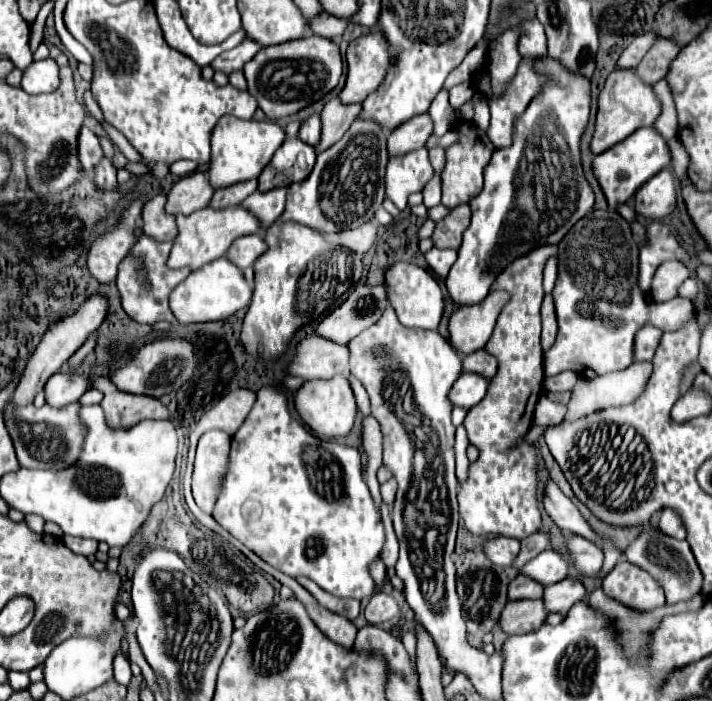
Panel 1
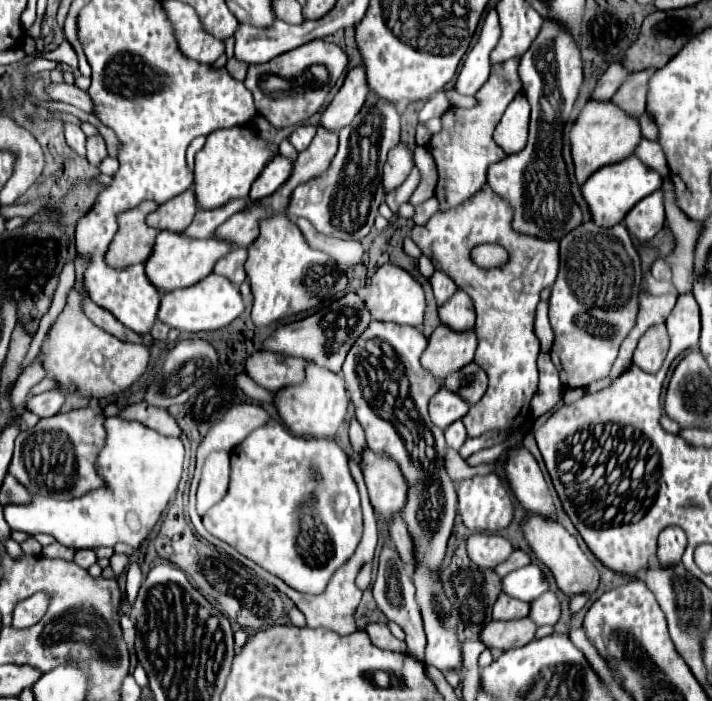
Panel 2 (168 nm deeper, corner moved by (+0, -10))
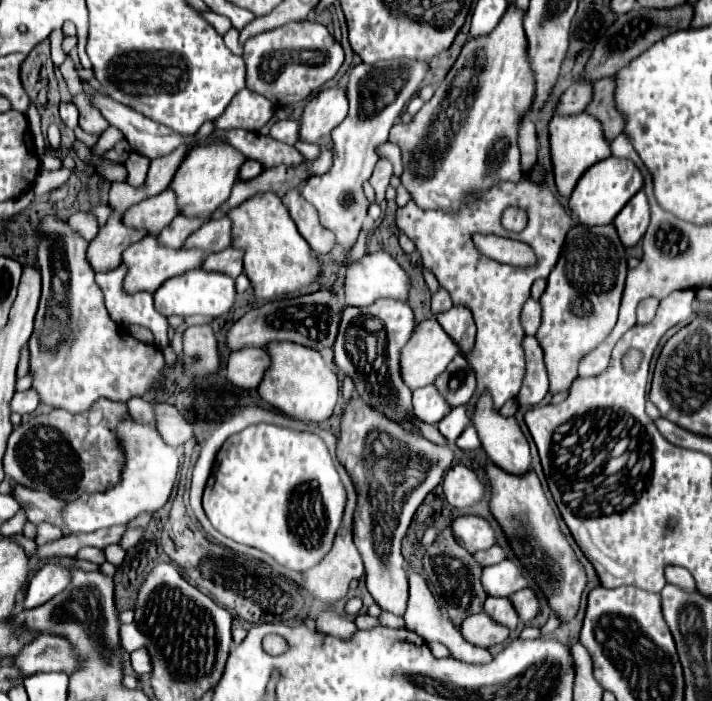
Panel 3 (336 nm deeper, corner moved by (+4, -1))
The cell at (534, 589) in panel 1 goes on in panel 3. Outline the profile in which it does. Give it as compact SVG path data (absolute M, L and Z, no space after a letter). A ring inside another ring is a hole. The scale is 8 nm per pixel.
M488 596L486 598L486 604L484 604L484 612L492 620L496 620L498 624L508 626L510 630L514 630L516 624L518 624L518 614L516 614L514 604L510 602L510 598L494 598L494 596Z

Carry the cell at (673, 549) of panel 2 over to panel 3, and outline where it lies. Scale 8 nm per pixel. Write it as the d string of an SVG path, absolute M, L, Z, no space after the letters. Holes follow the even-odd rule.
M666 566L664 574L666 574L666 580L668 580L670 584L676 584L676 586L680 586L680 588L684 588L684 590L692 590L692 588L696 588L694 578L688 574L688 570L686 570L686 568Z

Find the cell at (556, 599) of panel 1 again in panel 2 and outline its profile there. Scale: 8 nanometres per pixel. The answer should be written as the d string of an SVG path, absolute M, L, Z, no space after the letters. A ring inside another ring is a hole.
M552 591L540 595L538 599L534 599L530 603L530 615L528 617L534 619L536 625L556 625L556 621L560 619L558 597Z

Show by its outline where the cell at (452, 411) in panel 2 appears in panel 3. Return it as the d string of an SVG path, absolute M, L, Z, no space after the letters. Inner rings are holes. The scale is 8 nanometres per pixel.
M434 384L414 390L412 404L416 418L428 424L438 424L450 412L450 404L442 398L442 394L438 394Z

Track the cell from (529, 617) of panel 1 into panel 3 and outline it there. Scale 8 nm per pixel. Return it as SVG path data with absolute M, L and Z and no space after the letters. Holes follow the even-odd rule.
M486 612L468 616L460 626L462 636L482 648L490 648L492 644L504 644L510 636L510 630L498 622L494 622Z

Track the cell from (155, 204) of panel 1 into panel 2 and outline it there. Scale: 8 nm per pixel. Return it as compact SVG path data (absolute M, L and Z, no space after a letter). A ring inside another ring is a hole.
M144 201L138 207L118 215L118 231L104 255L104 261L110 267L124 269L134 263L144 263L150 257L150 249L158 231L146 225L146 215L156 207L158 203Z

